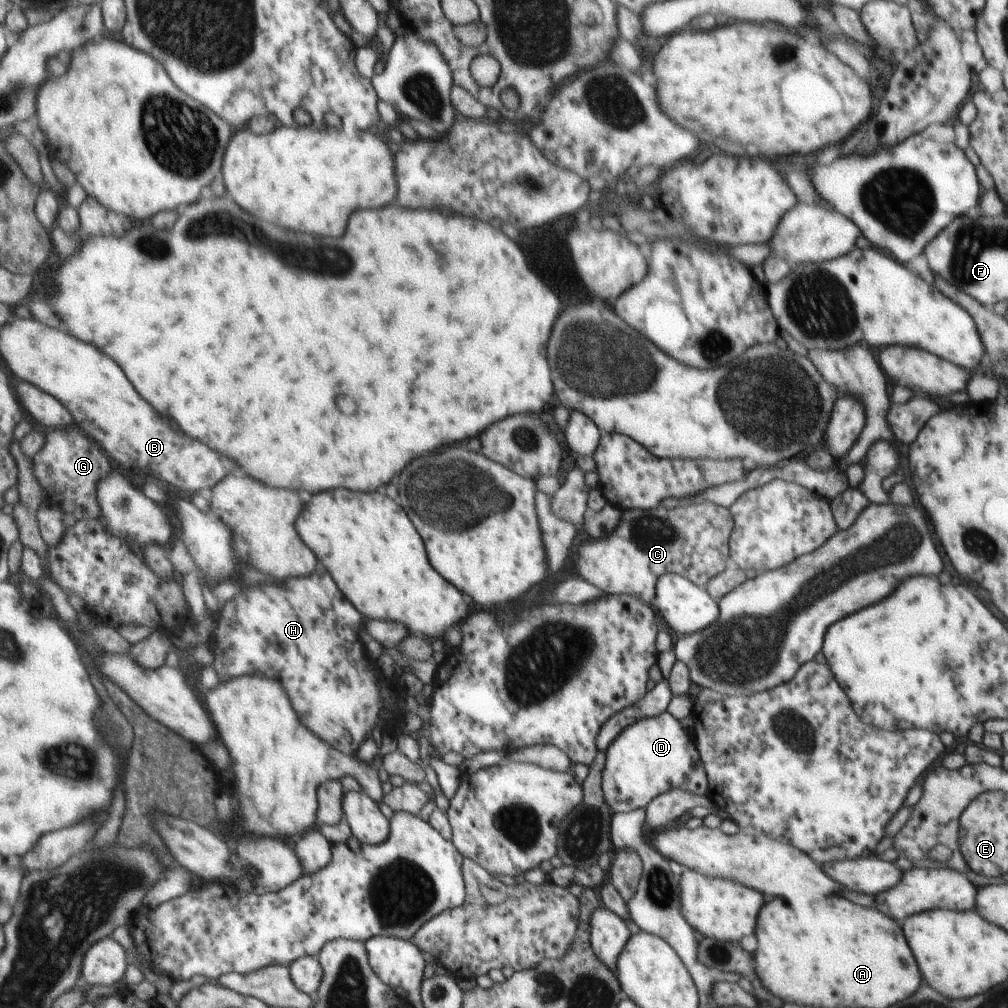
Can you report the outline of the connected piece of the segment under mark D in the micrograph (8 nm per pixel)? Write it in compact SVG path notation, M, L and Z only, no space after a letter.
M665 711L661 715L636 720L625 727L609 743L604 750L604 755L600 787L604 801L612 813L626 813L636 808L646 807L651 799L670 788L680 788L694 795L703 795L705 788L709 788L709 782L705 782L706 772L697 772L697 770L703 770L704 766L701 766L702 762L697 758L695 746L689 742L687 734L677 724L677 719L671 718Z

